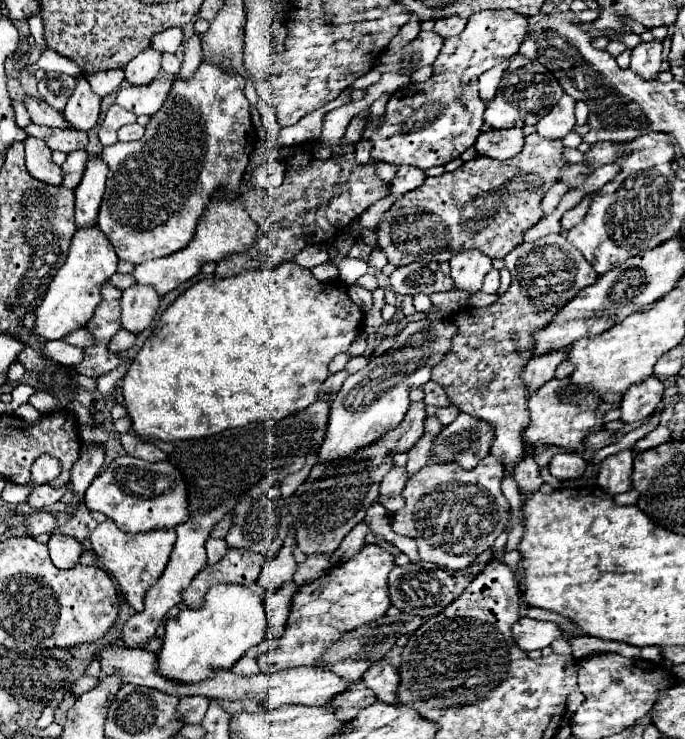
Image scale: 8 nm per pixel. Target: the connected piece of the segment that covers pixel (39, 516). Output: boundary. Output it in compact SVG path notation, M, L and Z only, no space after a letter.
M38 510L38 512L32 512L26 520L28 520L28 532L30 532L32 536L52 534L52 532L56 532L56 528L58 528L56 514L52 514L52 512Z

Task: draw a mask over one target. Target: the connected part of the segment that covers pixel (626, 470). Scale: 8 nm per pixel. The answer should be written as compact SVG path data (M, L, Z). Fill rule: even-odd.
M622 450L622 452L602 460L600 472L596 478L598 486L612 496L628 492L632 488L632 484L630 484L632 482L632 462L634 462L632 450Z

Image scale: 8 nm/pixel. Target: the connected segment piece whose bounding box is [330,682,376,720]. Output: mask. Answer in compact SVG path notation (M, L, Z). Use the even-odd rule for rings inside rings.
M356 682L350 690L338 694L330 704L336 708L336 716L342 720L352 720L362 708L372 706L376 702L376 696L370 688L366 688L364 682Z

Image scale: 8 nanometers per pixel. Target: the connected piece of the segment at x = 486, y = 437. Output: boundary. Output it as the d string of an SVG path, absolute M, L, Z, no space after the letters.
M460 414L450 426L444 426L440 436L434 440L434 454L440 460L460 464L462 468L474 468L490 454L492 436L492 424Z

